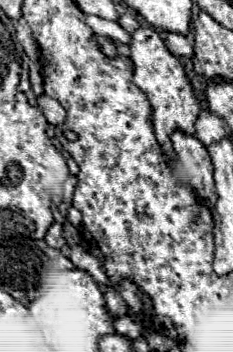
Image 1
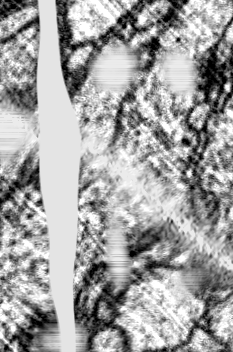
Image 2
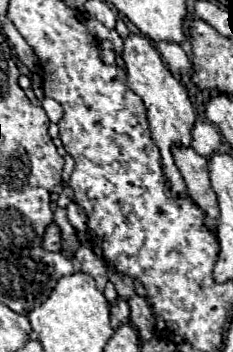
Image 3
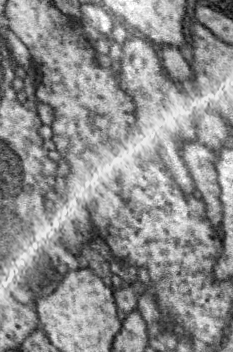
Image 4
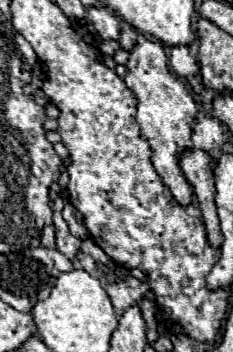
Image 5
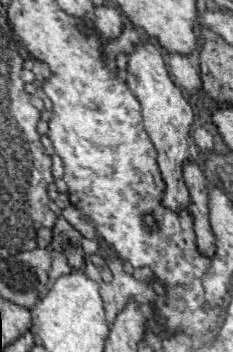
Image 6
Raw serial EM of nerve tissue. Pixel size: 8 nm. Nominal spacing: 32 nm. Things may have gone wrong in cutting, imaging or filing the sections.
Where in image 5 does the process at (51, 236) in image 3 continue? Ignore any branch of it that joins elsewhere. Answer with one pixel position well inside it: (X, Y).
(48, 235)

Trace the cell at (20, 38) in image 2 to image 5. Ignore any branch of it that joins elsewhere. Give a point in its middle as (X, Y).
(221, 56)

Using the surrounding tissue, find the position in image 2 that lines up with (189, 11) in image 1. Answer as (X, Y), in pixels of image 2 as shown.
(68, 22)

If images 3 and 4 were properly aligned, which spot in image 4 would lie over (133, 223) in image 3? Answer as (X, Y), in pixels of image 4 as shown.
(141, 216)

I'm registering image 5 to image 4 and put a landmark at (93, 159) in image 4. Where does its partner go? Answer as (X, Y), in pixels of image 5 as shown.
(97, 151)

